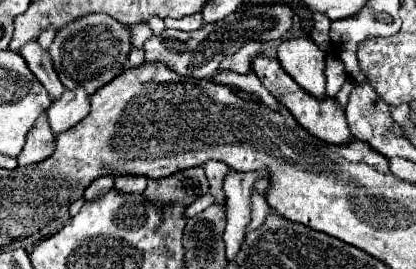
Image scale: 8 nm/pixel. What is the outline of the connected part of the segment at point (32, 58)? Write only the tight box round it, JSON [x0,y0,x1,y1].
[18,41,64,99]

